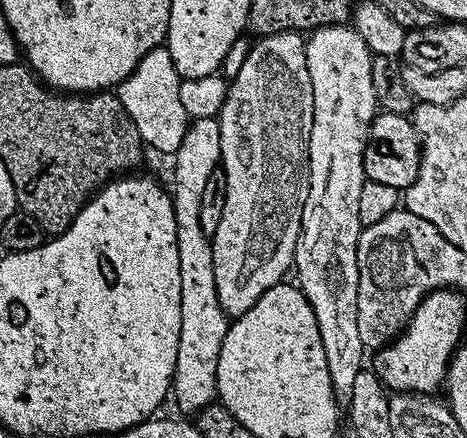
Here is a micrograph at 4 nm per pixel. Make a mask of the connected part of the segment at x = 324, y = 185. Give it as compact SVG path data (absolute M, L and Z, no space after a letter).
M329 24L326 28L317 28L313 33L308 33L305 41L305 53L307 54L307 70L311 74L311 90L313 91L313 103L311 105L311 119L307 124L307 151L309 162L307 165L307 183L301 201L301 230L297 234L297 245L293 251L293 268L297 272L296 283L301 293L307 298L311 310L315 314L315 322L319 326L319 338L323 338L323 354L327 354L327 374L331 374L331 386L333 396L337 399L338 405L348 405L352 387L355 386L355 377L363 371L361 355L366 355L367 349L361 344L356 322L356 294L359 291L359 266L357 265L357 235L362 230L362 222L359 218L359 190L365 185L365 142L367 129L373 122L373 117L378 111L375 89L372 86L373 53L369 51L363 38L357 33L356 28L341 24Z

